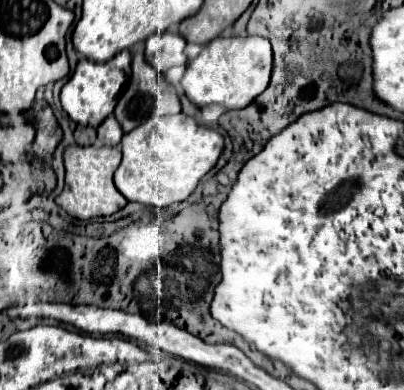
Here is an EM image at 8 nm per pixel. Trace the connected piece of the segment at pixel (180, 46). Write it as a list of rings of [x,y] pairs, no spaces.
[[[175,27],[167,29],[161,35],[153,35],[147,39],[145,57],[161,73],[171,69],[173,65],[185,65],[187,63],[185,39],[181,37],[181,33]]]

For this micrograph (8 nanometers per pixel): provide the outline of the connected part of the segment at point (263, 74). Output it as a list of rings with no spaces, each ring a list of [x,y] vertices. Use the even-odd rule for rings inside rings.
[[[217,37],[187,65],[181,87],[197,107],[217,103],[225,109],[243,109],[267,89],[271,67],[273,51],[265,37]]]

